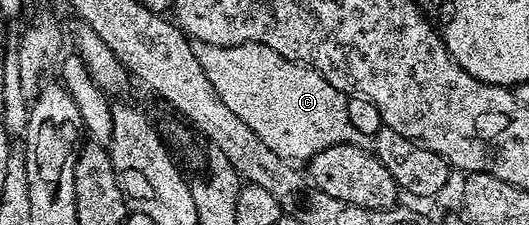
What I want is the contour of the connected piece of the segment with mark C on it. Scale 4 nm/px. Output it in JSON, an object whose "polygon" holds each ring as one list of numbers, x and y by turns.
{"polygon":[[197,43,195,50,199,65,203,65,203,73,207,73,215,93,219,93,227,109,231,109,235,117,242,119,261,138,263,145,267,145,267,149,279,153,284,159,308,161,328,147,362,142,363,136,359,129,355,129,355,125,351,125,351,117,347,115,349,99,312,67,292,63,290,59,275,53,275,49,267,49,267,45,262,43,240,43,234,47]]}

